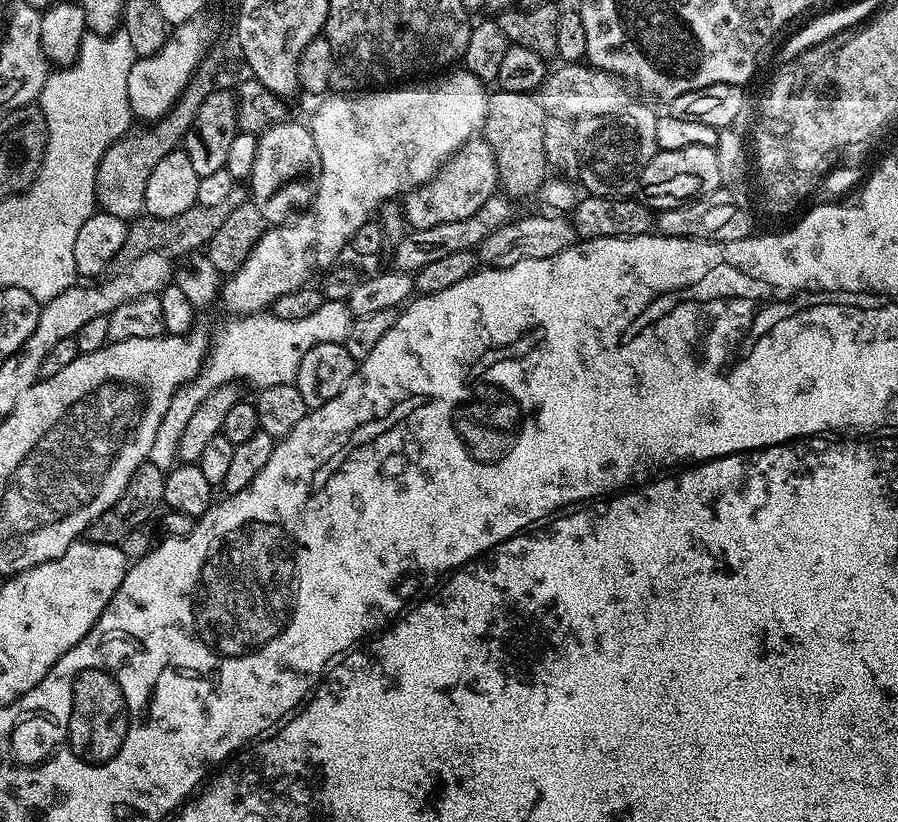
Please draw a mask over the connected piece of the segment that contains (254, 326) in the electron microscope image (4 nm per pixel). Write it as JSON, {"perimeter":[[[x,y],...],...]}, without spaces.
{"perimeter":[[[325,300],[324,304],[318,306],[318,310],[314,310],[314,314],[309,314],[307,318],[287,320],[271,314],[244,314],[239,318],[229,319],[232,321],[222,325],[217,330],[216,336],[214,332],[211,337],[208,358],[204,362],[204,367],[200,369],[200,373],[193,380],[183,384],[174,394],[174,398],[170,398],[170,406],[166,406],[166,414],[162,414],[162,422],[158,426],[158,434],[154,434],[154,446],[150,446],[147,463],[165,470],[171,469],[177,463],[178,438],[182,434],[186,422],[190,422],[190,418],[194,415],[196,407],[202,402],[202,398],[206,398],[211,392],[222,386],[236,384],[241,382],[240,380],[253,384],[253,389],[256,390],[293,383],[298,374],[298,366],[302,366],[302,358],[306,358],[306,350],[319,344],[343,344],[353,319],[352,311],[342,300]]]}

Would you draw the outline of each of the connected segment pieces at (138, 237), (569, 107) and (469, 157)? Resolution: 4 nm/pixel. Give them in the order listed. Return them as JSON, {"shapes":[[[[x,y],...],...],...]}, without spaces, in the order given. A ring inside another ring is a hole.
{"shapes":[[[[240,186],[233,187],[230,198],[226,202],[218,202],[218,206],[202,206],[196,204],[186,214],[178,214],[178,218],[154,218],[147,214],[128,224],[128,233],[126,242],[122,242],[122,250],[119,254],[121,261],[127,262],[134,258],[142,258],[142,254],[147,252],[163,252],[173,254],[192,254],[197,250],[203,249],[214,238],[214,233],[218,231],[218,226],[226,222],[226,217],[230,215],[230,210],[246,203],[246,192],[240,189]]],[[[564,62],[547,73],[543,84],[538,89],[538,99],[548,116],[557,116],[573,122],[587,116],[605,116],[618,114],[628,107],[630,97],[617,77],[601,68],[593,68],[587,62]],[[621,84],[621,85],[620,85]]],[[[473,138],[452,153],[451,160],[412,192],[404,193],[404,220],[412,230],[430,230],[430,226],[442,226],[442,222],[459,222],[482,207],[486,198],[497,195],[496,159],[492,147],[483,138]]]]}

